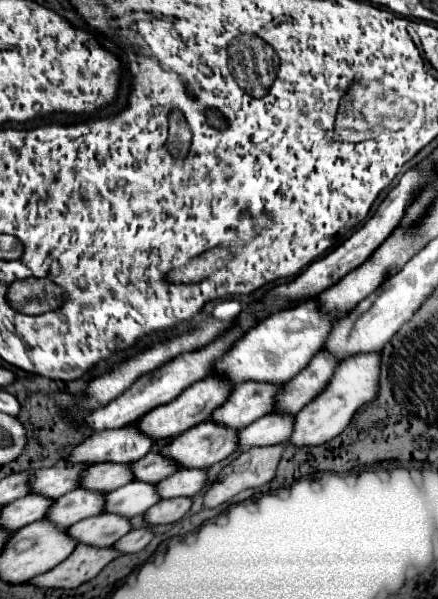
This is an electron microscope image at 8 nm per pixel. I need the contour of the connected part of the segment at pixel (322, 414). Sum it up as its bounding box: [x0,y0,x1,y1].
[289,350,381,446]

